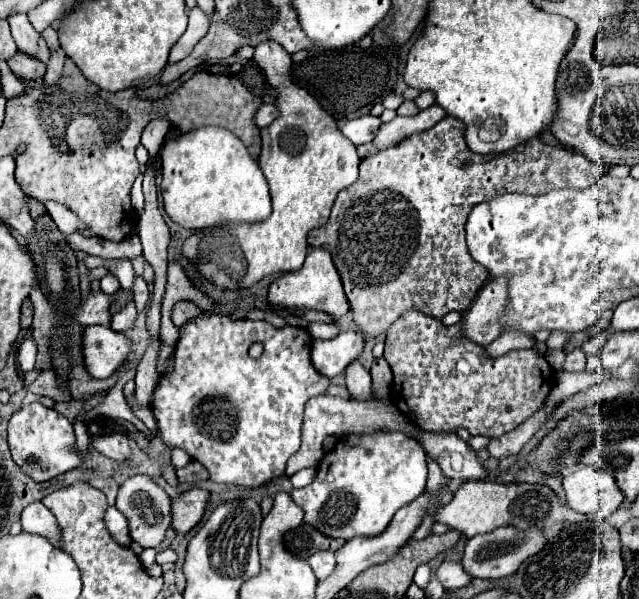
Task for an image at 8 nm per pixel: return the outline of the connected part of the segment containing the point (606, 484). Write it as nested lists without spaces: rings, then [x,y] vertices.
[[[579,466],[571,474],[563,476],[563,488],[571,510],[593,514],[601,520],[611,516],[623,502],[615,478],[591,466]]]

